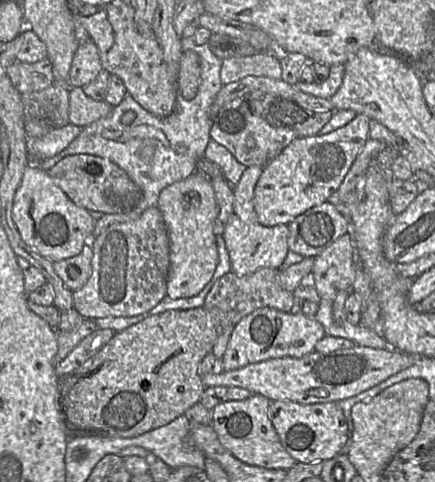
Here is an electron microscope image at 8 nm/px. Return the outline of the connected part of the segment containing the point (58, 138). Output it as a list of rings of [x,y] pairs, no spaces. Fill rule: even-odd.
[[[67,124],[63,127],[51,127],[39,139],[29,139],[28,151],[31,159],[43,161],[51,158],[64,149],[82,132],[83,128]]]

